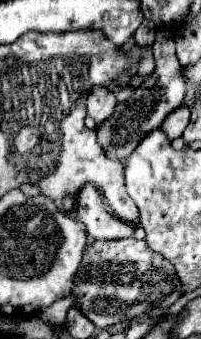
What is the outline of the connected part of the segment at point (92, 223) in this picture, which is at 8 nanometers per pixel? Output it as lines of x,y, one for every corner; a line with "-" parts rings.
86,185
78,195
76,217
86,225
86,231
94,239
124,239
134,235
130,223
122,223
122,219
108,211
104,197
94,189
94,185

